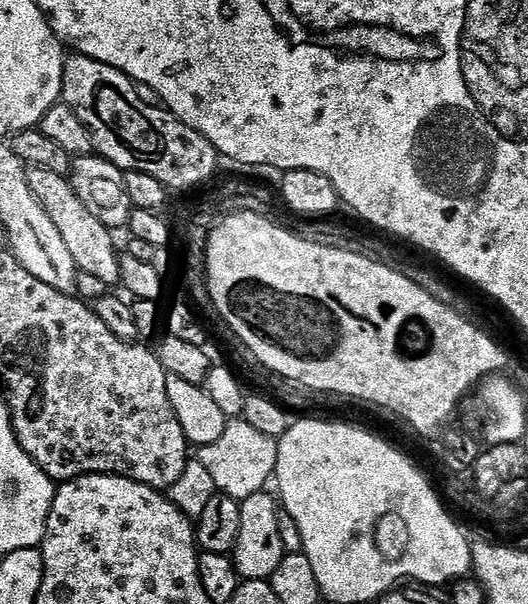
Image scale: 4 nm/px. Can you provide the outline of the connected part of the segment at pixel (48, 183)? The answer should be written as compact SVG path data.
M30 168L26 173L28 186L32 194L44 206L48 218L56 222L56 230L60 230L60 238L64 238L64 243L72 253L72 258L76 262L79 272L87 272L98 278L103 286L109 284L117 285L122 279L118 262L120 252L114 249L115 233L100 222L100 218L95 218L92 210L76 198L76 190L72 190L69 179L60 174L52 174L52 170L43 168Z

